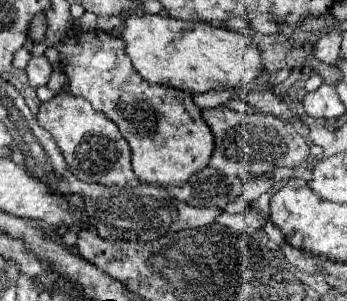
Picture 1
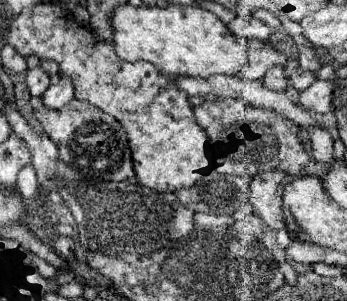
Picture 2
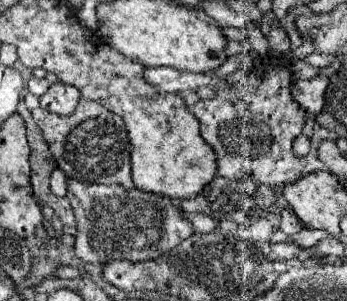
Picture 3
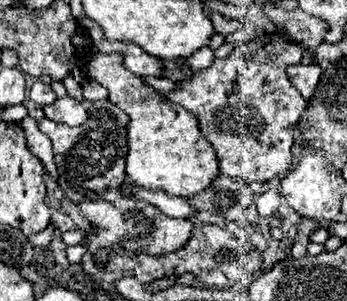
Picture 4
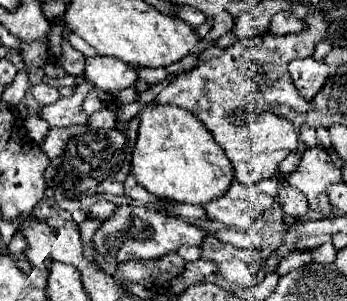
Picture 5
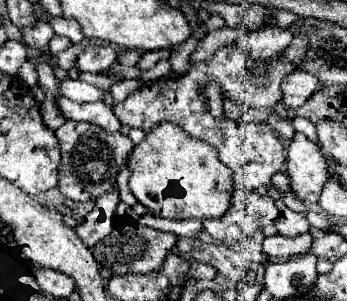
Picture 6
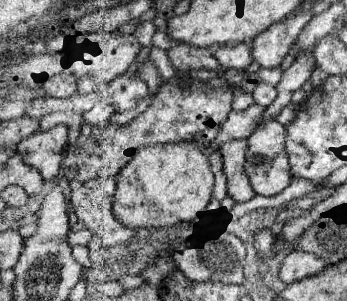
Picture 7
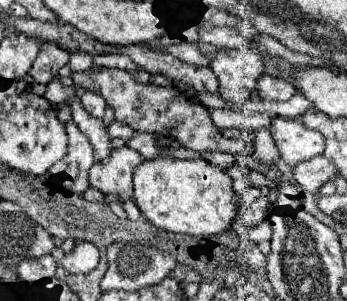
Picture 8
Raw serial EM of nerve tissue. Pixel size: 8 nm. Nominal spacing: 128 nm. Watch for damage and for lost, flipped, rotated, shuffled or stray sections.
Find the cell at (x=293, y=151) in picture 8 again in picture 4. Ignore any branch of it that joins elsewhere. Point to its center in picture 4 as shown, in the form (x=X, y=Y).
(x=314, y=189)

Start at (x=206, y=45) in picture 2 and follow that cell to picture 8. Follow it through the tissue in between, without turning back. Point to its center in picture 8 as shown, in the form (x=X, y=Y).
(x=113, y=20)

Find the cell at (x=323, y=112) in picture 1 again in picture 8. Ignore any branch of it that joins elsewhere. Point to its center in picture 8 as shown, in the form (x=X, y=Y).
(x=269, y=89)

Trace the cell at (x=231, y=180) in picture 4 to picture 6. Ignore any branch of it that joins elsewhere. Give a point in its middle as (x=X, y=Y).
(x=250, y=212)

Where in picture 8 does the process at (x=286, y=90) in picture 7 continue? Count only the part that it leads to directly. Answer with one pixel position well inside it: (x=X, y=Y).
(x=100, y=140)

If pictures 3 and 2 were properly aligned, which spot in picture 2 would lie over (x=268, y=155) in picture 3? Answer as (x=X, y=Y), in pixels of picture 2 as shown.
(x=268, y=155)

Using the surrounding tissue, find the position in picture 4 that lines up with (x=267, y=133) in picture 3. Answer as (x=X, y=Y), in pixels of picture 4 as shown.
(x=265, y=123)

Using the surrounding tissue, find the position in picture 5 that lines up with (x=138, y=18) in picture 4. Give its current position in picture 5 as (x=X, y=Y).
(x=134, y=37)

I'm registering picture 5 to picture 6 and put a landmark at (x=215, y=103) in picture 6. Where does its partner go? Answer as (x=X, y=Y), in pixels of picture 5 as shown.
(x=221, y=94)

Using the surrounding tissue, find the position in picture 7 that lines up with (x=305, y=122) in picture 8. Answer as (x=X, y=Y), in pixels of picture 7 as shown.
(x=41, y=122)

